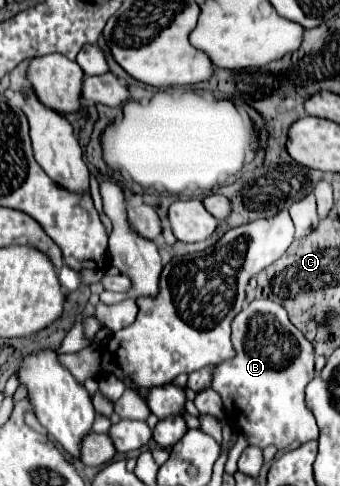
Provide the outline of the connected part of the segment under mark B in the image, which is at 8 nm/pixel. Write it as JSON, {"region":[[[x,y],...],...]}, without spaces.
{"region":[[[271,299],[251,301],[241,313],[237,313],[231,323],[231,343],[237,355],[215,367],[211,375],[211,389],[221,395],[225,419],[233,425],[233,429],[241,429],[241,433],[247,437],[247,443],[259,449],[265,449],[267,445],[287,449],[293,441],[317,441],[317,421],[313,413],[305,407],[305,387],[315,375],[315,353],[313,345],[305,339],[305,335],[289,321],[287,311]]]}

